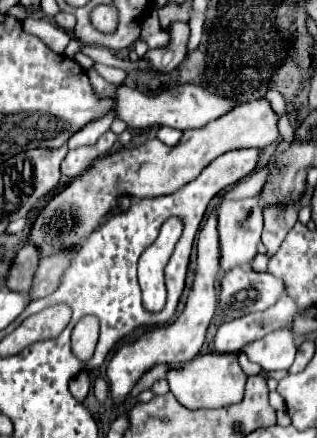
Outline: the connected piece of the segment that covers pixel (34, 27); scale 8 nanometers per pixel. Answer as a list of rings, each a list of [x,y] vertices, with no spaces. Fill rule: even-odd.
[[[26,17],[24,19],[24,27],[28,33],[40,37],[54,53],[64,53],[66,45],[70,43],[70,33],[66,33],[66,29],[58,27],[56,23],[48,21],[48,19],[38,19],[38,17]]]

